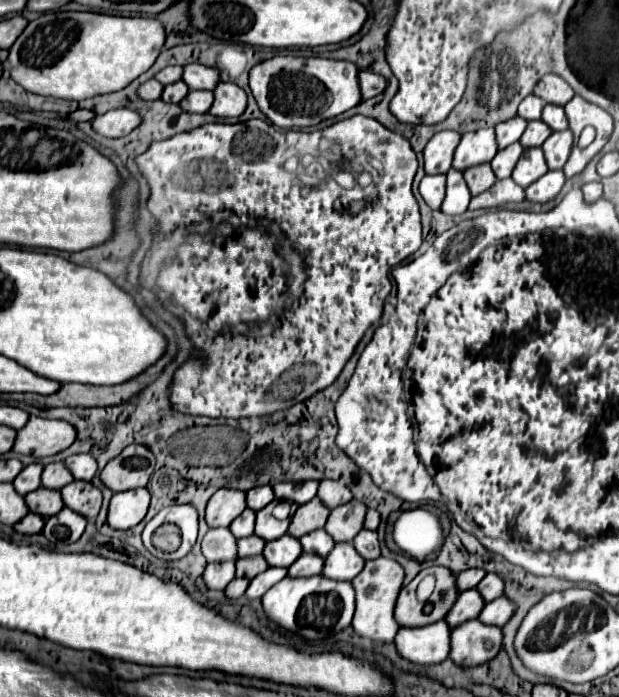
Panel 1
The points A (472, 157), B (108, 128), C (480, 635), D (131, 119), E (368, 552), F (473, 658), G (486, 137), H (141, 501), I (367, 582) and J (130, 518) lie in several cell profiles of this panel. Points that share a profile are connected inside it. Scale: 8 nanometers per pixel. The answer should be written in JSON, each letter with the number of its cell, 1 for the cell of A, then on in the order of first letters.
{"A":1,"B":2,"C":3,"D":2,"E":4,"F":3,"G":1,"H":5,"I":6,"J":5}

